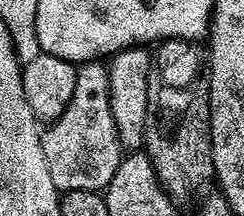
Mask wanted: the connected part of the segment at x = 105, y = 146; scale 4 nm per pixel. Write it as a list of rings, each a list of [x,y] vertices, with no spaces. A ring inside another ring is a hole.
[[[102,62],[84,63],[76,70],[77,85],[73,85],[73,97],[65,105],[61,117],[50,120],[42,128],[39,140],[41,153],[45,153],[45,165],[49,165],[49,177],[60,191],[102,192],[113,181],[125,148],[119,142],[119,130],[113,121],[109,77]]]

